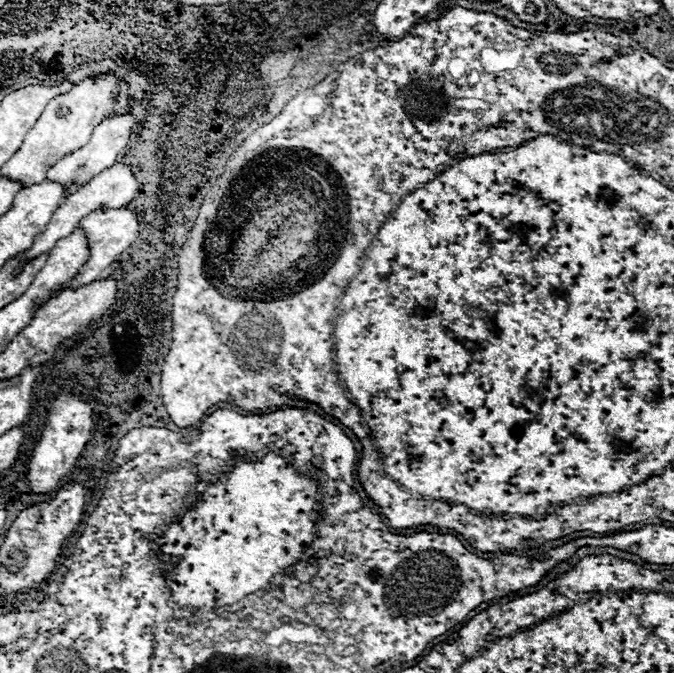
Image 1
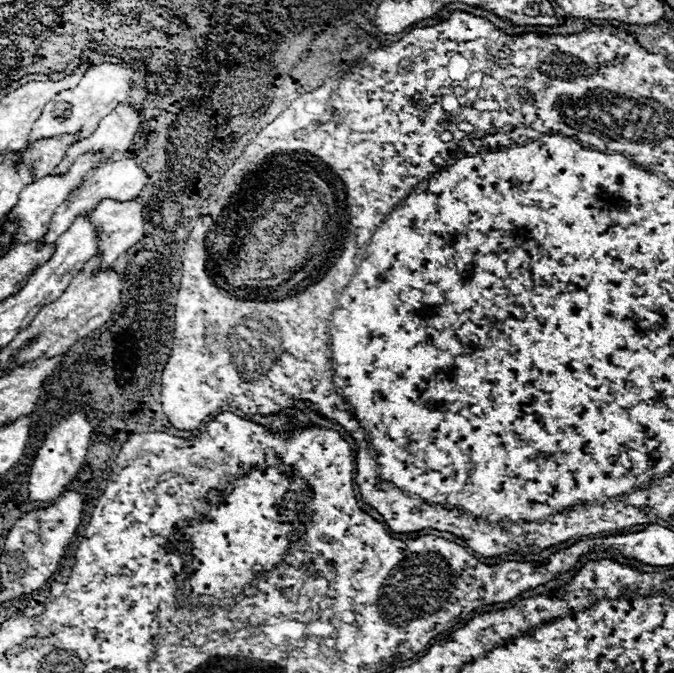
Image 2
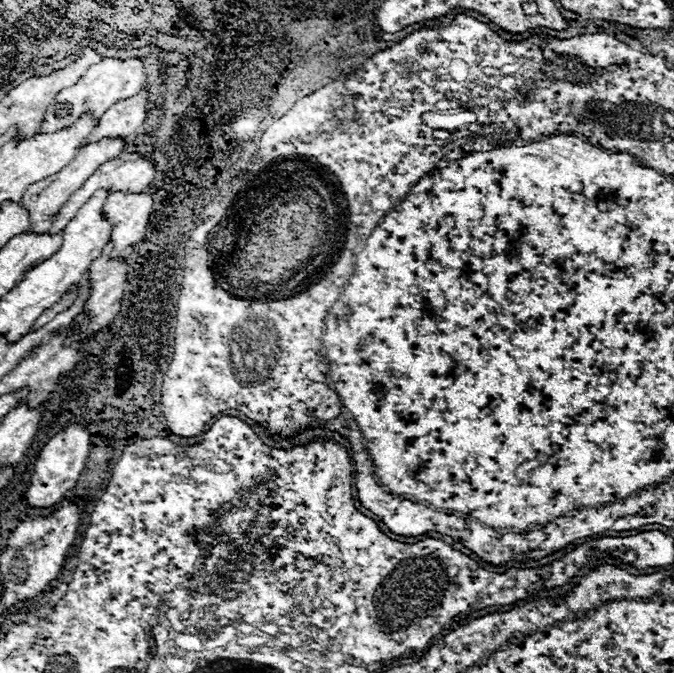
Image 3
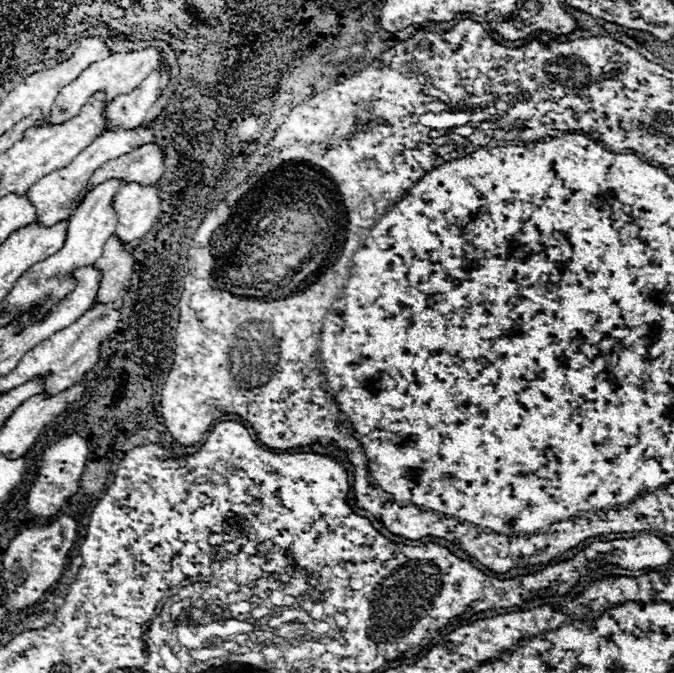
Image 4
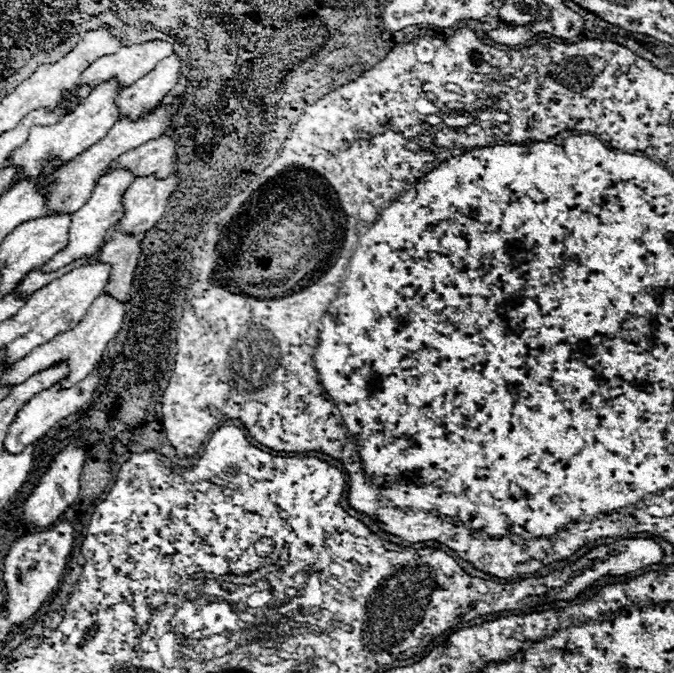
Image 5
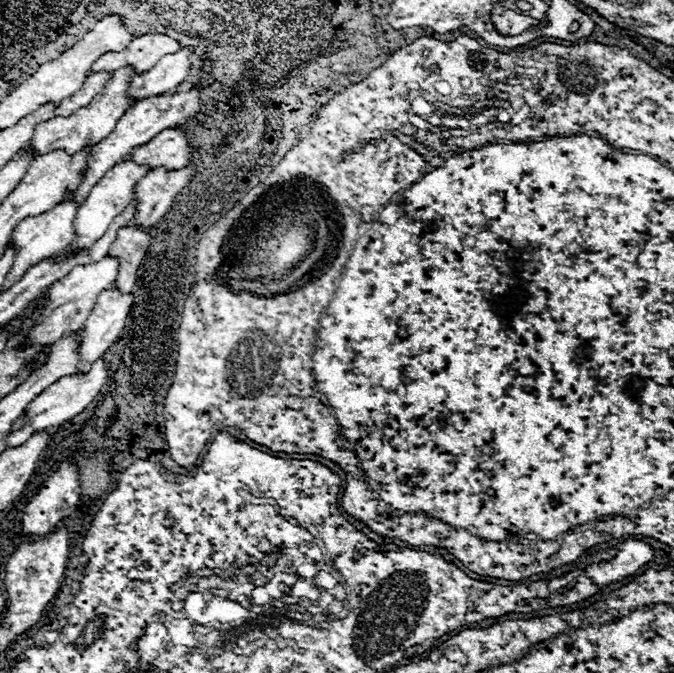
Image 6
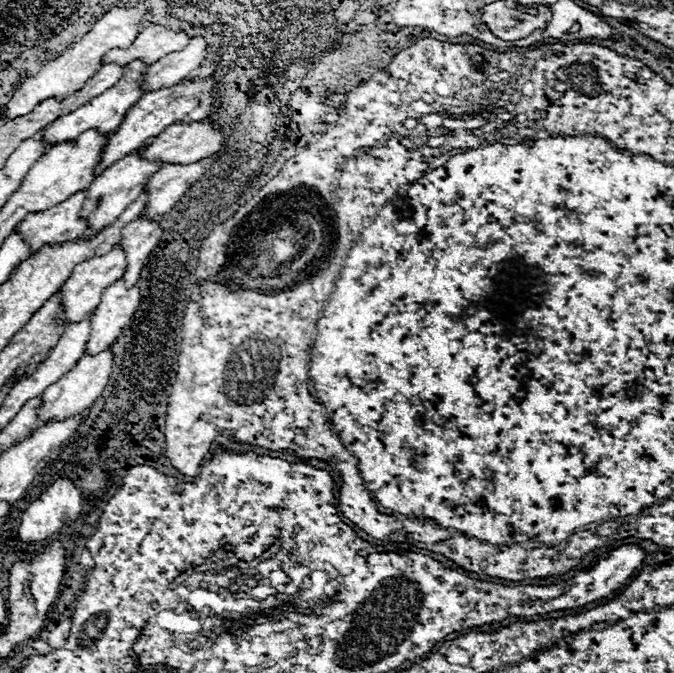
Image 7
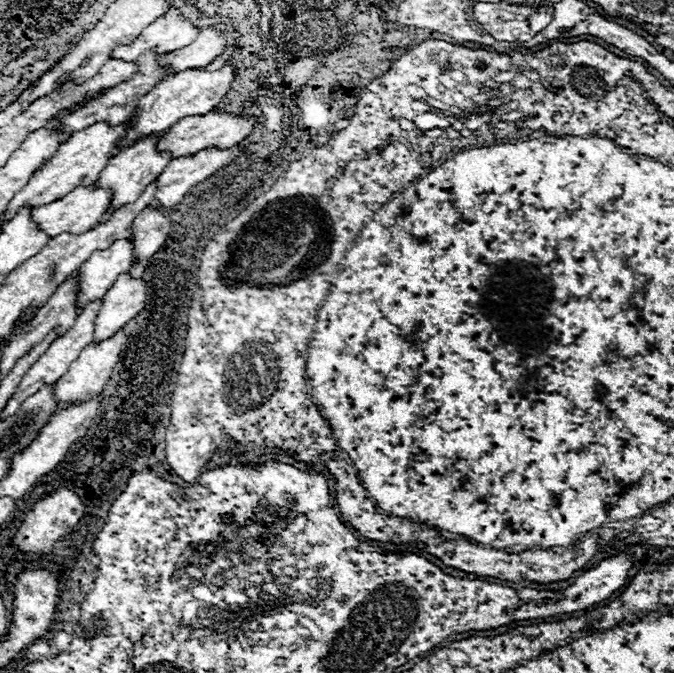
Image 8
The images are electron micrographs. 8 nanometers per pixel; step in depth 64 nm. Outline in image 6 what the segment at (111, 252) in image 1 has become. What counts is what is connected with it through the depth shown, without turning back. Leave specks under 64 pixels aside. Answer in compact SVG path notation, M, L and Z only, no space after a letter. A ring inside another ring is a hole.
M186 166L182 170L168 172L166 168L154 168L146 174L146 180L140 180L136 188L136 198L140 200L138 212L130 224L140 224L144 228L154 226L174 204L174 198L188 186L196 170Z

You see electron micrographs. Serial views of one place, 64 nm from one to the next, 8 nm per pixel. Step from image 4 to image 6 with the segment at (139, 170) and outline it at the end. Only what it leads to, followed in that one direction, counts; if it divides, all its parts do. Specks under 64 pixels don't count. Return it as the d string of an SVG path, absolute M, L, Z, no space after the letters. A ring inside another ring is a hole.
M178 128L162 130L150 144L130 152L130 160L136 164L148 164L152 168L166 166L168 170L178 170L190 164L190 146L188 136Z

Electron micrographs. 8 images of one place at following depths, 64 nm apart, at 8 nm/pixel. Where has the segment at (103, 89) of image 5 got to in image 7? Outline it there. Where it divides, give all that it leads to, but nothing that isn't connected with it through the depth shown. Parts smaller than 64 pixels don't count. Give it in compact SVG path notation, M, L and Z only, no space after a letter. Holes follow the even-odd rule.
M142 60L130 62L126 66L126 76L114 88L108 88L104 94L96 96L88 104L84 104L84 106L76 108L74 112L66 114L66 116L62 116L62 118L58 118L54 122L50 122L42 130L42 138L48 140L48 142L52 142L52 144L60 144L60 142L78 138L78 134L82 134L82 132L86 132L90 128L98 128L100 132L114 132L122 124L128 108L132 108L138 102L138 98L144 94L144 90L142 90L142 76L146 74L146 70L148 70L148 66Z

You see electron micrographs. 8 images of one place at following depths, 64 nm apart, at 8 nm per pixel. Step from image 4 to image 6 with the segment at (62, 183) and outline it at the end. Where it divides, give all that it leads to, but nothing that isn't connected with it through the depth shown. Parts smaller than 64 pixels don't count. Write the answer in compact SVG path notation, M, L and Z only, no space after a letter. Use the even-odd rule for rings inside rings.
M196 88L192 90L186 90L186 92L166 92L166 94L160 94L160 96L150 96L150 98L144 98L144 100L138 100L136 106L130 106L126 110L126 114L122 116L122 120L118 122L118 126L114 128L114 132L98 142L94 148L92 148L92 156L88 160L88 172L86 172L86 178L84 178L84 184L66 196L66 200L76 200L76 202L84 202L84 198L88 196L90 188L118 162L122 162L130 150L138 148L138 146L144 146L146 142L150 142L154 136L158 136L158 132L162 132L164 128L174 128L178 124L186 124L188 120L192 120L202 108L202 98L198 94Z

